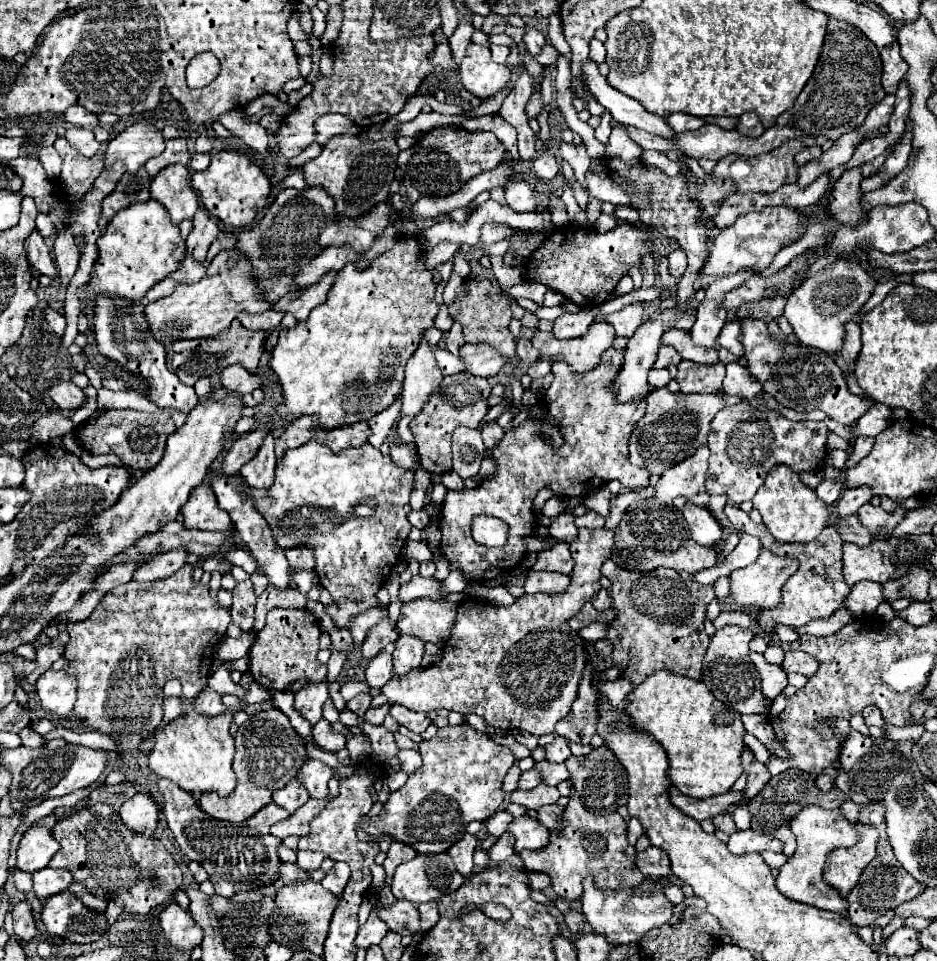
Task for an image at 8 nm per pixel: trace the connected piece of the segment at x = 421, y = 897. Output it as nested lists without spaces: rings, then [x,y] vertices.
[[[441,852],[441,854],[419,854],[417,858],[397,866],[395,874],[393,874],[393,896],[397,900],[409,900],[413,904],[421,904],[421,902],[429,902],[429,900],[441,900],[441,896],[457,890],[461,884],[465,882],[465,878],[455,870],[451,858]]]

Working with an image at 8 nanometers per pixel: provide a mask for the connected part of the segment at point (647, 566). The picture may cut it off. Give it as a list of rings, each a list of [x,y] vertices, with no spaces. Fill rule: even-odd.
[[[639,500],[625,510],[619,526],[615,528],[615,546],[611,560],[633,572],[649,572],[655,568],[673,568],[677,572],[697,574],[699,570],[711,568],[717,564],[717,550],[697,546],[689,536],[689,528],[681,510],[673,506],[663,506],[653,500]],[[635,536],[635,538],[633,538]]]

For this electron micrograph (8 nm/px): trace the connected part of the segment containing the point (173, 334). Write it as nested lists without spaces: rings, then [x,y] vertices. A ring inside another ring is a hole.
[[[235,250],[219,252],[209,268],[207,274],[195,284],[177,284],[173,294],[149,302],[145,306],[145,318],[149,322],[149,330],[153,338],[169,348],[175,340],[189,340],[189,338],[209,338],[217,336],[217,332],[225,332],[229,324],[241,314],[257,314],[269,310],[269,304],[261,296],[261,288],[251,280],[251,266],[247,258]]]

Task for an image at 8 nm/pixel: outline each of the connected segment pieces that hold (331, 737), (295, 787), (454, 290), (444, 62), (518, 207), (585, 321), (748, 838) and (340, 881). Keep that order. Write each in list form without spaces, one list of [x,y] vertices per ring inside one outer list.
[[[321,718],[321,720],[313,726],[313,740],[315,740],[321,748],[331,750],[331,752],[337,752],[337,750],[345,748],[345,736],[333,732],[333,730],[331,730],[331,724],[329,724],[325,718]]]
[[[291,780],[283,790],[273,792],[273,802],[277,806],[283,806],[289,814],[297,812],[297,808],[301,808],[307,800],[309,800],[309,794],[305,788],[301,788],[297,780]]]
[[[453,272],[445,284],[445,292],[443,292],[445,304],[451,304],[451,300],[457,300],[461,296],[465,296],[465,278],[461,278],[459,274]]]
[[[447,42],[437,44],[431,52],[429,52],[429,62],[433,66],[439,66],[441,70],[455,70],[455,64],[451,60],[451,48]]]
[[[523,180],[521,182],[513,182],[511,186],[507,186],[505,192],[507,192],[507,204],[515,212],[535,212],[537,206],[539,206],[535,192]]]
[[[585,310],[585,312],[577,312],[577,314],[563,314],[561,318],[557,318],[553,322],[553,334],[561,340],[569,340],[569,338],[579,338],[583,336],[589,326],[593,324],[593,312]]]
[[[743,830],[743,832],[735,832],[729,836],[727,842],[729,852],[733,854],[745,854],[745,852],[763,852],[763,850],[771,850],[771,852],[783,852],[783,844],[771,836],[763,836],[757,834],[755,830]]]
[[[335,862],[335,866],[327,872],[327,876],[321,880],[321,884],[323,884],[325,890],[329,890],[329,892],[339,896],[343,892],[343,888],[345,888],[347,880],[349,880],[349,874],[351,874],[349,872],[349,864]]]

